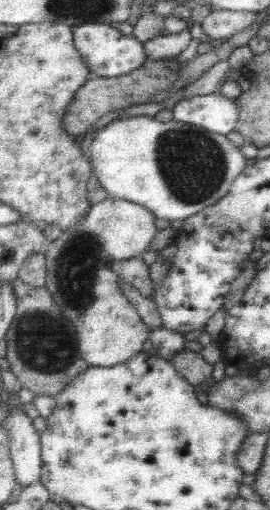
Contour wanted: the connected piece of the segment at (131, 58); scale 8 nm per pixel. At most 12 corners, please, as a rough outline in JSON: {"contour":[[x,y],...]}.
{"contour":[[111,24],[72,26],[92,77],[141,66],[144,44]]}

